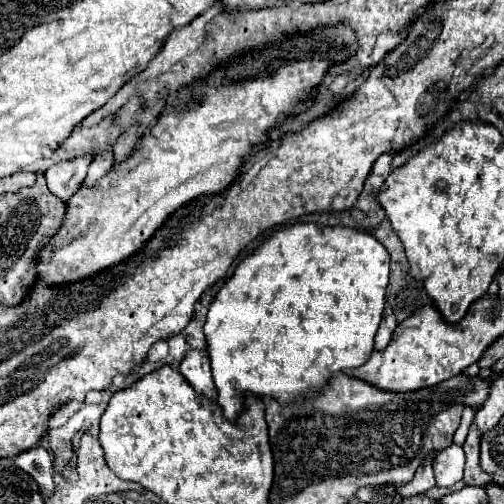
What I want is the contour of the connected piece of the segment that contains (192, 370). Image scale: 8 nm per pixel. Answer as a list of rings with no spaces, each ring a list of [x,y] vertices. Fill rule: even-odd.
[[[188,350],[178,370],[190,382],[190,386],[198,390],[198,394],[204,394],[210,398],[216,396],[216,386],[214,386],[212,372],[210,372],[210,358],[206,350]]]

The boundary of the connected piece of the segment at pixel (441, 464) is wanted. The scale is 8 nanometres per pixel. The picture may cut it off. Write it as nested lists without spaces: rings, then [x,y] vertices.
[[[452,444],[446,450],[440,450],[434,462],[434,474],[438,486],[454,486],[462,480],[464,474],[464,450],[458,444]]]

